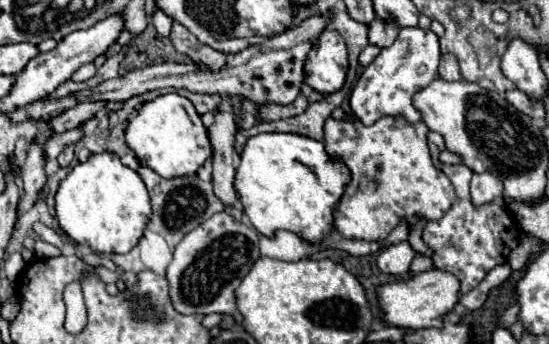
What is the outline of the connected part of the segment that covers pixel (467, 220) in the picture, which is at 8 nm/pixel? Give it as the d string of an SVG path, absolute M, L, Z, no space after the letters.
M430 131L428 145L430 145L430 155L432 155L434 165L442 173L446 173L448 179L452 181L452 185L456 189L456 201L442 219L426 223L426 227L422 231L422 241L432 251L434 269L456 275L460 281L460 295L464 295L470 289L478 287L484 281L484 277L488 275L488 271L492 271L496 265L506 263L508 253L518 245L518 225L514 223L508 209L504 209L502 199L486 203L482 207L476 207L470 201L470 179L474 173L466 165L444 165L438 161L440 151L444 149L442 135Z

